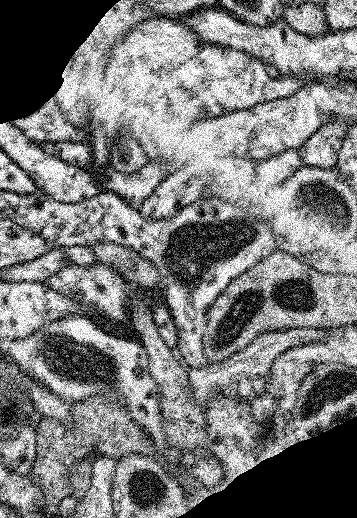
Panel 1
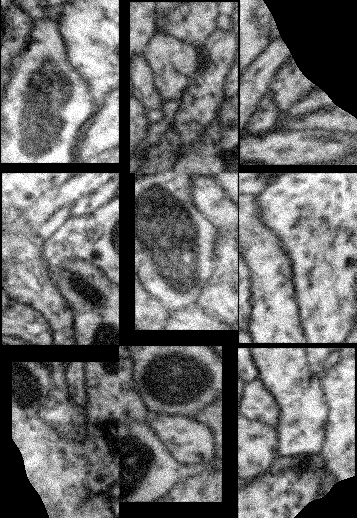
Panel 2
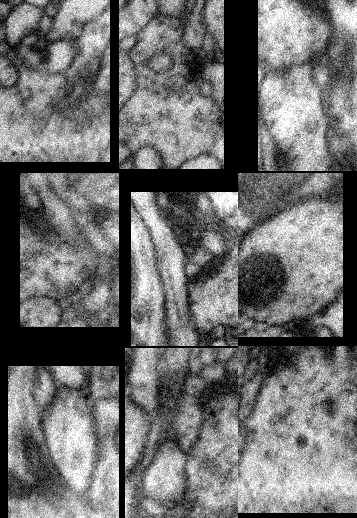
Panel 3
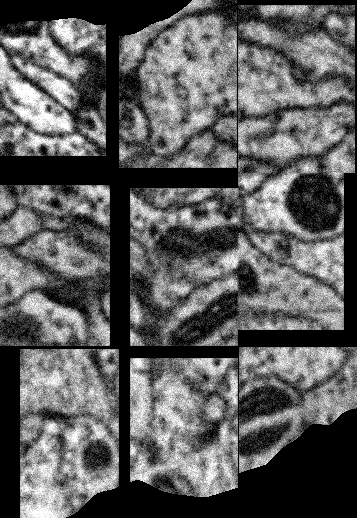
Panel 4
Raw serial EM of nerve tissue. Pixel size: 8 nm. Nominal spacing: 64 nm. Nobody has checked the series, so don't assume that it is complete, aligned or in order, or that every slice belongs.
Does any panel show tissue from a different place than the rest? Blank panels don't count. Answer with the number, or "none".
3

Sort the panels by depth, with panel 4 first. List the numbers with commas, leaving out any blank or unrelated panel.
4, 1, 2

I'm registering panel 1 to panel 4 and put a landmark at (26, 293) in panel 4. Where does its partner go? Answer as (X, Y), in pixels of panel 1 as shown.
(76, 324)

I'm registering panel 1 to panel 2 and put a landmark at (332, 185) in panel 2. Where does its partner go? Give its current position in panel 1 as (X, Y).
(116, 81)

